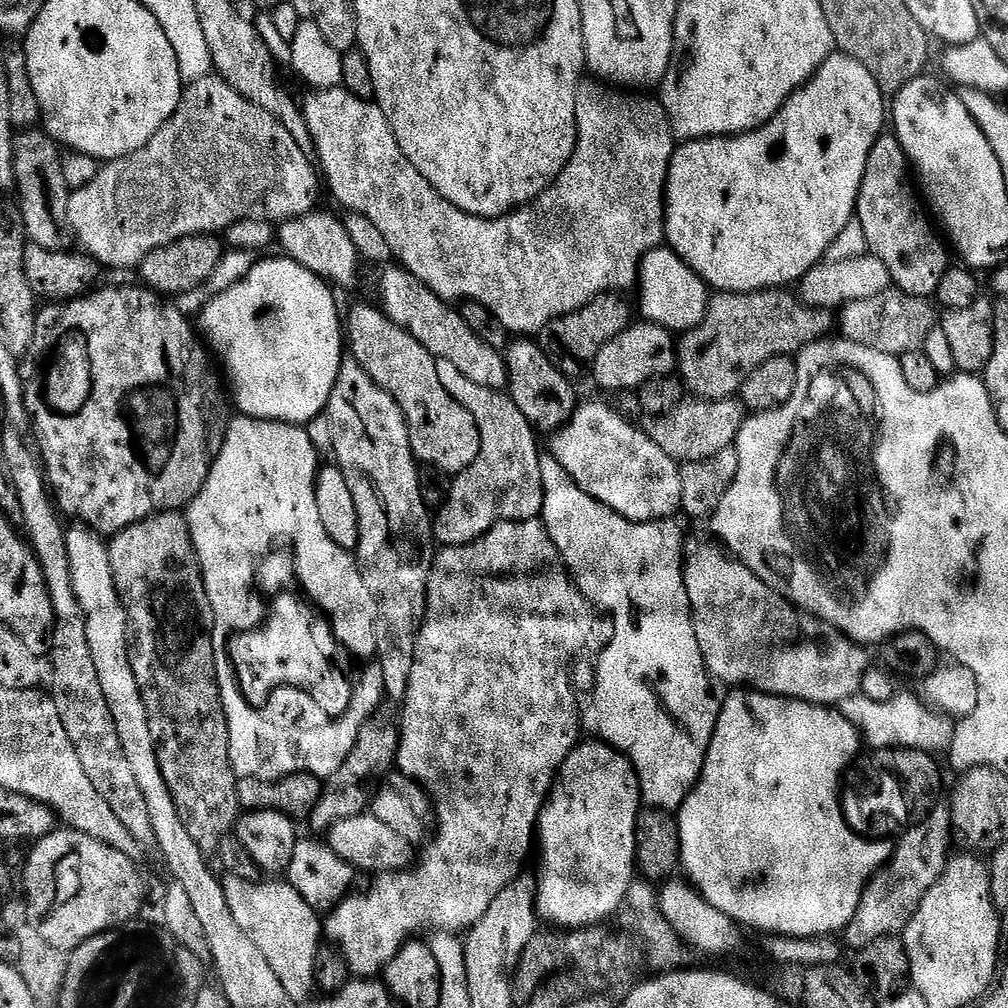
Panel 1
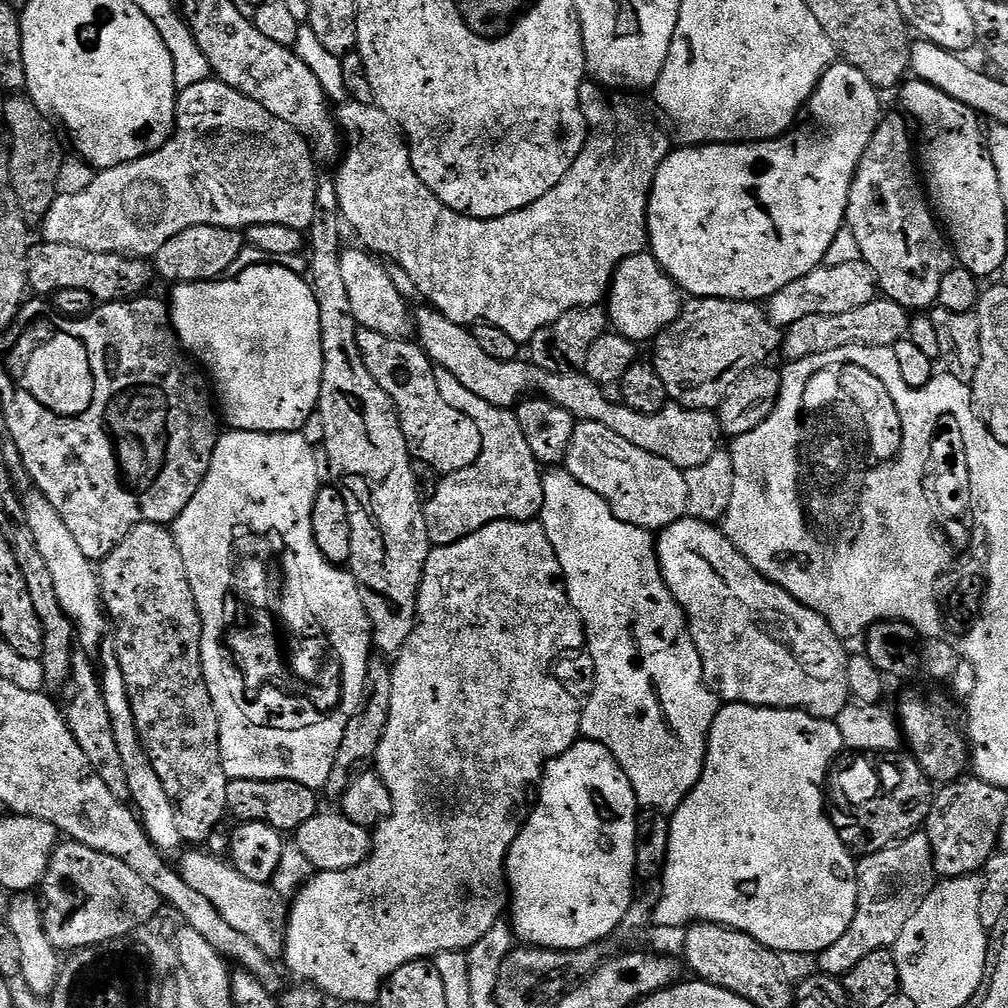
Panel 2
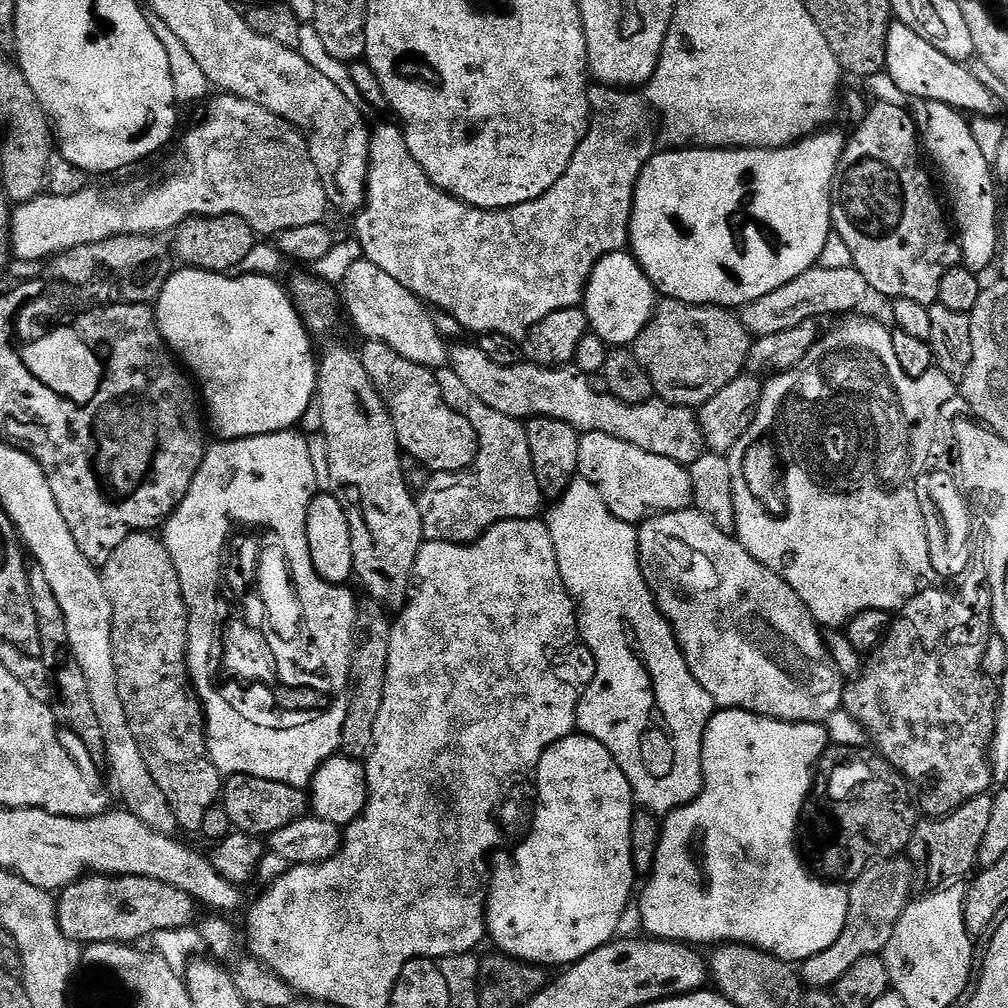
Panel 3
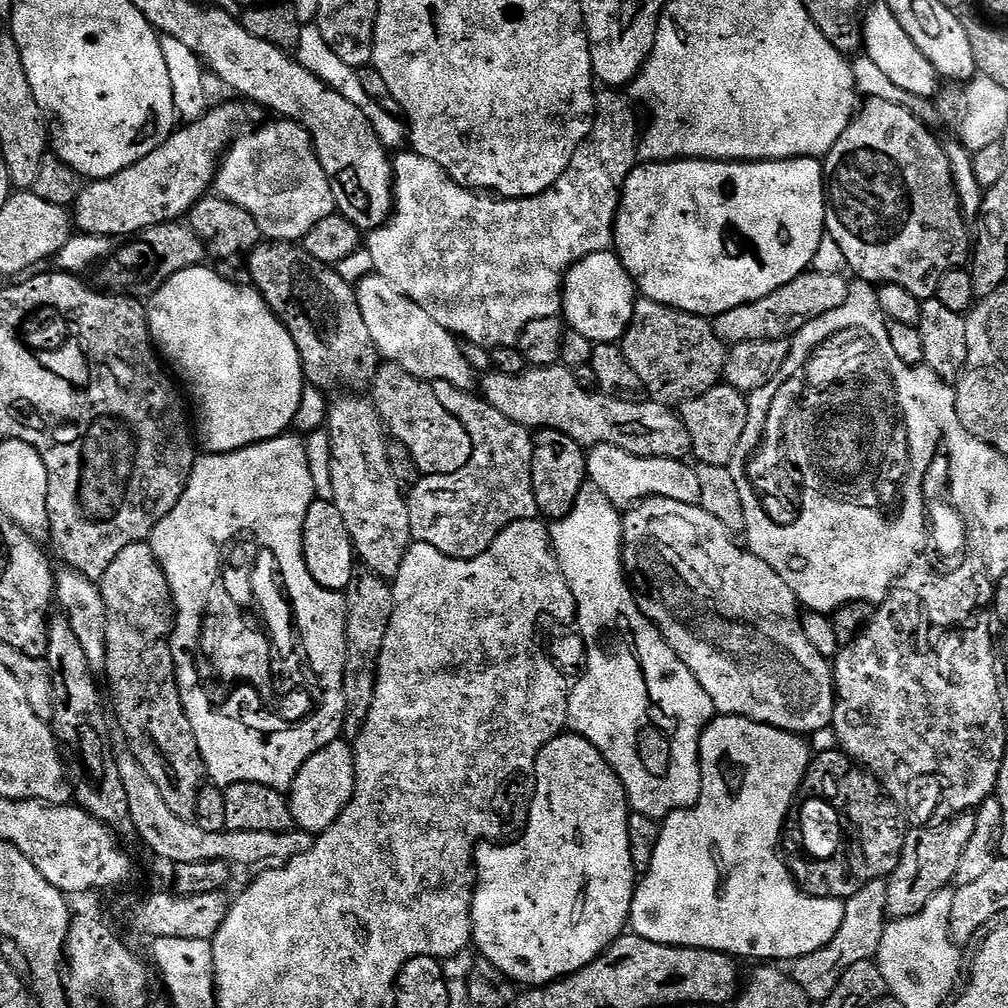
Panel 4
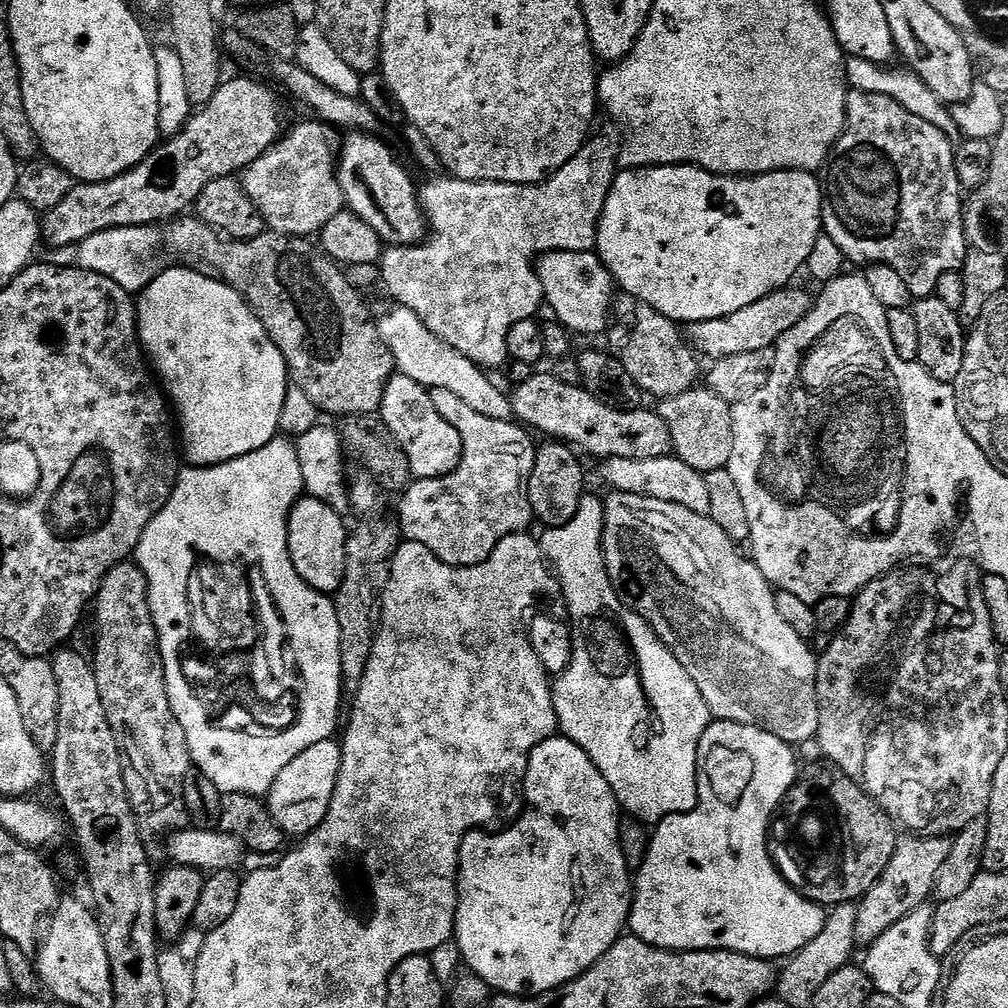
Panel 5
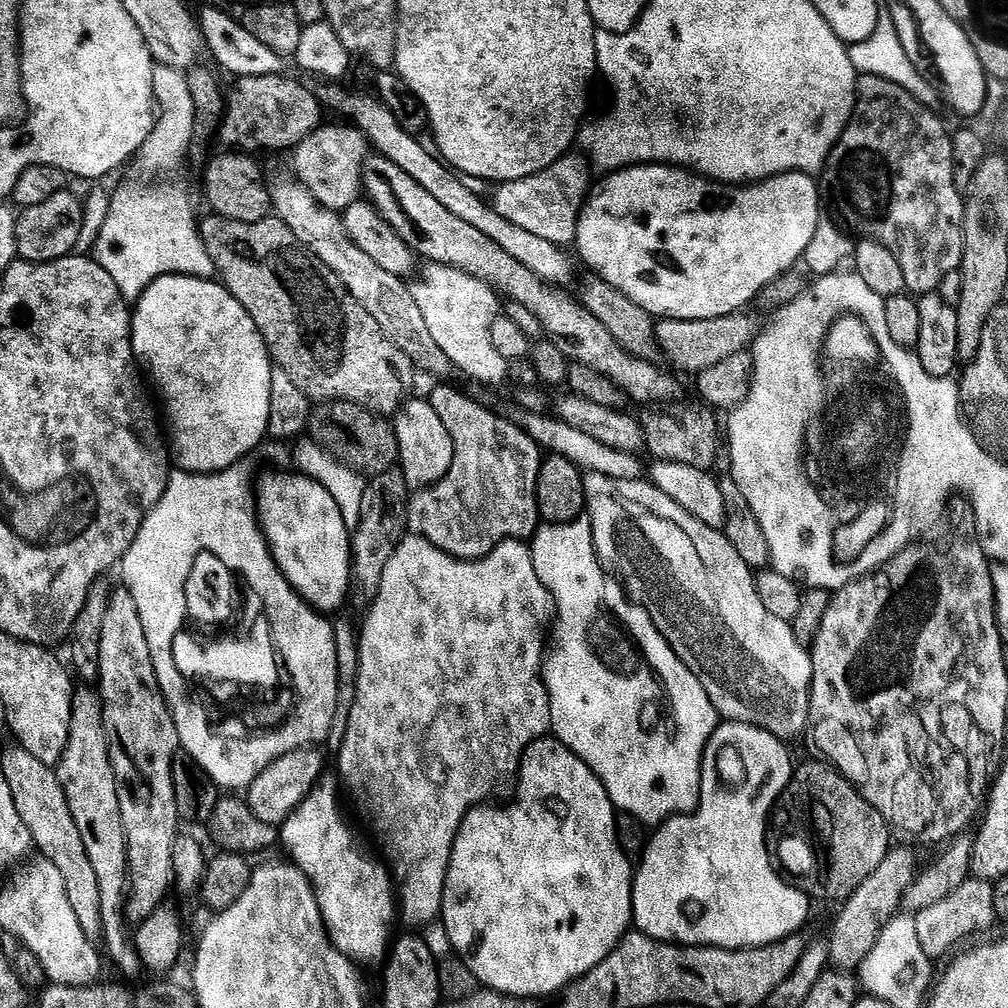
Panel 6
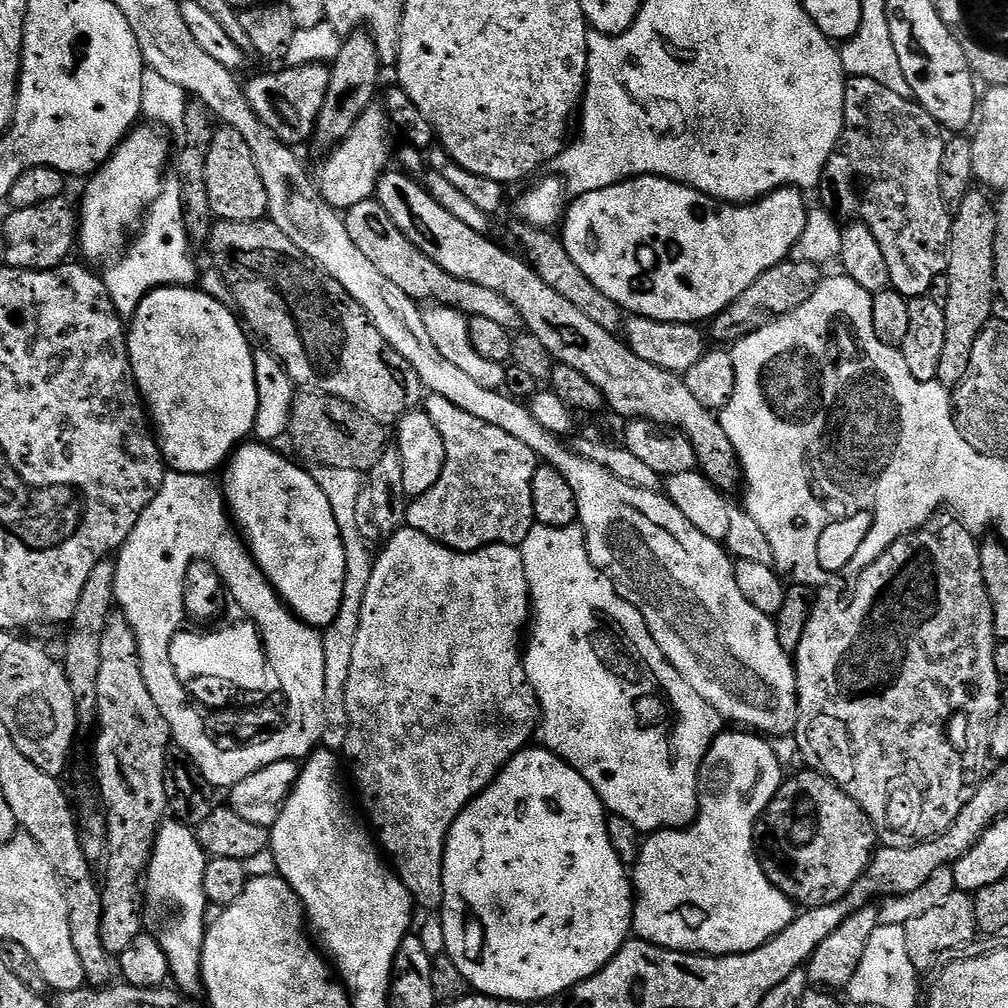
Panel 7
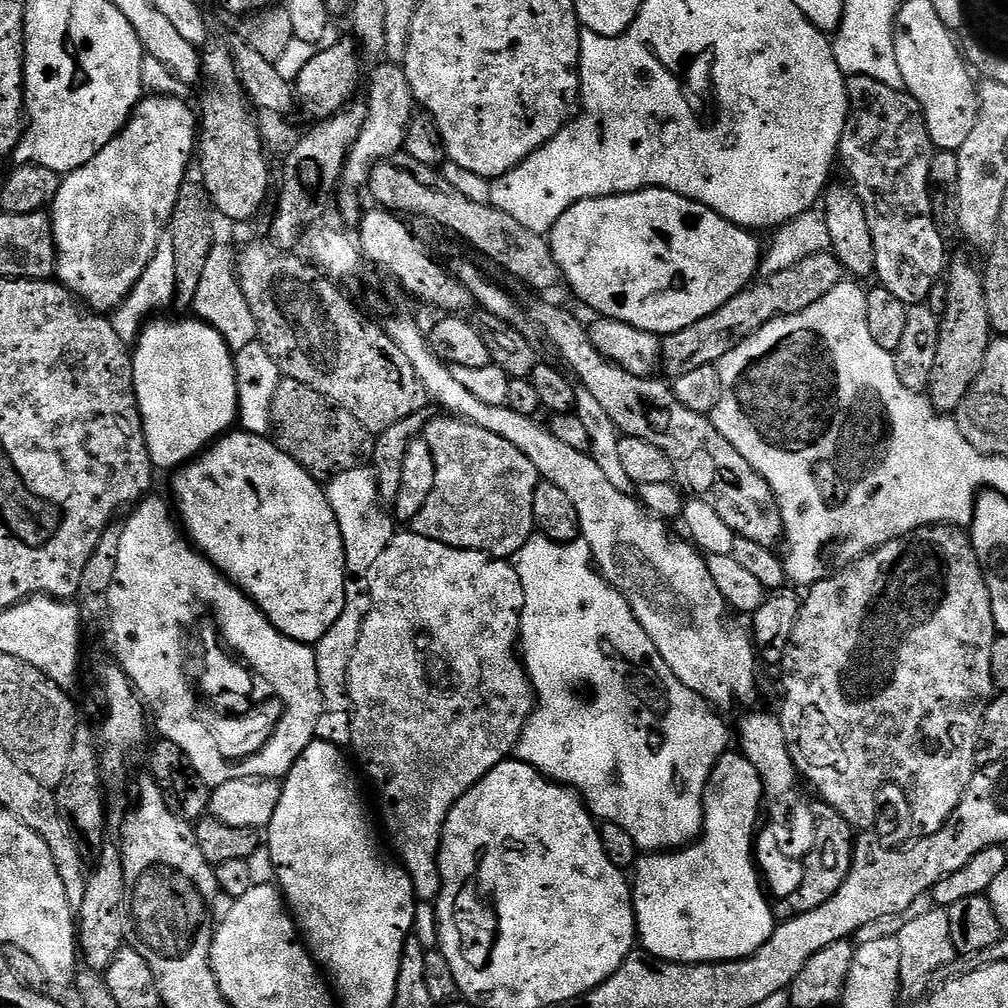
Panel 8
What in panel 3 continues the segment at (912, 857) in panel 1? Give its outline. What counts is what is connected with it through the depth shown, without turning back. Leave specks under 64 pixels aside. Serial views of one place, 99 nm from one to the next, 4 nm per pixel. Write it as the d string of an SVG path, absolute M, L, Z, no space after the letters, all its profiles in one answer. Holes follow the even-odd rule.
M893 858L869 864L857 880L851 881L848 888L846 926L838 942L834 942L830 950L822 950L822 954L814 954L814 958L803 961L803 983L812 990L831 989L840 981L842 974L846 974L846 970L858 962L858 958L881 955L886 942L890 942L890 934L894 934L894 926L898 926L898 918L902 918L913 896L914 873L911 860Z

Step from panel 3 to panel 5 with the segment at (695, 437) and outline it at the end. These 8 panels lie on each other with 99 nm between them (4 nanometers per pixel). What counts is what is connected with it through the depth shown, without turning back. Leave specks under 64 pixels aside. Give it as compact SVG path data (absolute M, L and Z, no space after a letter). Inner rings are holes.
M534 374L526 382L515 385L510 399L512 415L517 421L534 432L541 432L544 438L563 442L581 453L589 452L599 458L662 458L672 452L670 430L666 428L666 422L662 422L659 411L648 412L647 407L634 410L611 408L598 402L598 398L594 398L583 386L566 386L566 382L558 382L558 378L551 374Z

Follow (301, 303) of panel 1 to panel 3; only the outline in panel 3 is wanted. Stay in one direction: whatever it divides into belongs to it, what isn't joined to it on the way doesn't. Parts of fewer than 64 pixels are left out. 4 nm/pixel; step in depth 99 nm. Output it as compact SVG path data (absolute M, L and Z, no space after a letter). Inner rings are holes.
M184 266L173 271L172 277L166 282L166 286L162 286L160 297L154 301L156 321L160 327L162 338L178 357L179 363L202 385L202 400L206 405L211 427L212 424L216 427L217 437L220 440L241 440L251 436L265 436L266 434L295 429L301 423L307 408L314 402L316 374L318 371L317 357L315 355L311 356L314 340L309 333L308 327L302 322L298 310L292 305L289 289L285 285L283 288L279 284L280 282L279 279L271 276L237 276L219 272L203 272L197 268Z

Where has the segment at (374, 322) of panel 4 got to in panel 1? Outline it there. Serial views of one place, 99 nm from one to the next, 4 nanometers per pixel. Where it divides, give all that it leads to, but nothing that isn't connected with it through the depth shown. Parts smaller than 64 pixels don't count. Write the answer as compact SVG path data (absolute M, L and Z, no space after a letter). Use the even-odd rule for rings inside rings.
M313 210L296 220L283 221L278 228L278 244L284 247L283 255L287 259L306 266L306 270L327 278L333 285L352 288L360 276L361 258L347 233L345 221L340 216L338 218L320 211Z

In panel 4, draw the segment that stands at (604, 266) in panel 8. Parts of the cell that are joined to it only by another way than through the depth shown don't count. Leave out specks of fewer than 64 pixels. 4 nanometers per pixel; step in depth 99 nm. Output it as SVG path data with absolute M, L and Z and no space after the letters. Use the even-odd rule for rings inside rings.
M799 156L793 160L665 160L663 162L640 162L626 178L620 195L620 208L616 211L614 251L622 266L636 283L639 295L675 308L677 312L689 312L695 316L715 318L734 306L758 302L766 294L774 294L782 286L803 276L812 266L814 254L818 254L818 242L826 234L824 209L826 207L826 177L823 163L815 156Z

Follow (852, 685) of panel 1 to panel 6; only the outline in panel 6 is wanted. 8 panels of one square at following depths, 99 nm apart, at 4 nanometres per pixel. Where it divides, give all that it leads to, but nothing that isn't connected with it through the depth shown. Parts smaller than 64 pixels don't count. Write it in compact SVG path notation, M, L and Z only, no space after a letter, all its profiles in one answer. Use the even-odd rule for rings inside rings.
M592 474L584 481L584 502L587 518L592 523L596 559L605 570L610 569L611 575L618 581L619 587L624 589L625 597L635 607L641 608L650 618L650 622L654 622L658 634L662 634L662 638L668 643L670 650L674 650L676 657L691 670L694 678L698 678L702 690L706 690L710 702L725 721L752 724L755 728L766 730L771 736L777 736L785 742L792 742L795 736L800 736L803 732L805 735L806 729L809 727L808 715L812 697L812 658L802 646L798 646L792 633L791 624L784 624L778 618L774 618L762 606L762 598L758 598L756 576L753 569L748 568L746 562L742 562L742 558L738 558L738 552L734 550L734 546L730 546L728 537L721 529L708 528L702 522L698 522L689 512L682 510L674 501L663 496L658 489L653 488L651 483L644 481L643 484L640 480L628 479L632 478L613 478Z

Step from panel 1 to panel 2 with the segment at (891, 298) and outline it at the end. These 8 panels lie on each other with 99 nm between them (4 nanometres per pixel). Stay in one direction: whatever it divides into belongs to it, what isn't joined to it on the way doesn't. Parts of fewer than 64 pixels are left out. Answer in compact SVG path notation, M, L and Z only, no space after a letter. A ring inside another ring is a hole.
M887 298L871 300L866 302L866 306L858 306L858 310L846 310L846 314L810 314L810 318L794 322L783 333L783 359L801 360L810 358L810 354L826 354L826 350L836 350L851 344L890 348L907 337L909 323L909 309Z

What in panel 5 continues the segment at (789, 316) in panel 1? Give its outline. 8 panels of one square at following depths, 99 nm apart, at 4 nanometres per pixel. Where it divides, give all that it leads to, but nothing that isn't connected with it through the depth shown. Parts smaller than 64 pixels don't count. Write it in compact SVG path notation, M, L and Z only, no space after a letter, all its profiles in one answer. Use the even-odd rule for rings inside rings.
M621 295L614 304L611 336L616 343L611 345L612 355L622 362L622 366L626 366L630 378L634 378L634 382L638 382L640 389L649 397L656 396L655 399L661 401L674 394L686 394L686 390L697 387L699 380L696 379L702 376L701 357L676 321L658 314L654 306L646 306L630 295Z

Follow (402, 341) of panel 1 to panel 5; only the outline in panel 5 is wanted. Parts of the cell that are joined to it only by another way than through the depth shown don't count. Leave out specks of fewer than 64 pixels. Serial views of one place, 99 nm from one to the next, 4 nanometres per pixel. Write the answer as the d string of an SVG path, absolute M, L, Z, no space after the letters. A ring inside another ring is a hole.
M393 374L388 379L378 415L390 434L398 438L416 480L442 478L460 465L462 438L458 430L454 430L454 426L450 426L450 422L446 422L446 418L438 414L431 391L414 382L414 378Z

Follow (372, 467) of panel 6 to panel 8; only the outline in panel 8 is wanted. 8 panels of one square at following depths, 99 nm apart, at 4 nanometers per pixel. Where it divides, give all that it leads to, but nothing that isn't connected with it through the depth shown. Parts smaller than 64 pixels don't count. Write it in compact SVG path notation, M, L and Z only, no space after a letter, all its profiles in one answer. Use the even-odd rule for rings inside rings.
M287 378L281 379L274 392L271 431L276 445L317 478L331 478L361 467L370 448L370 434L354 414L338 407L310 386Z

